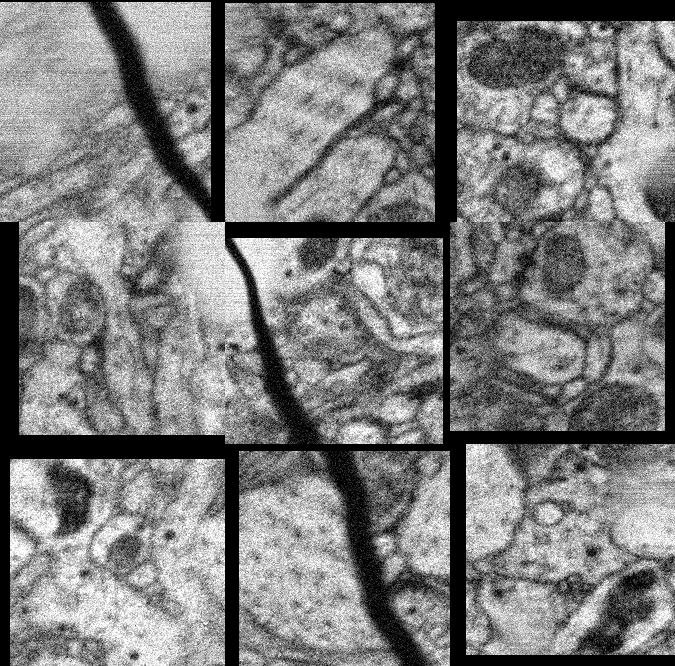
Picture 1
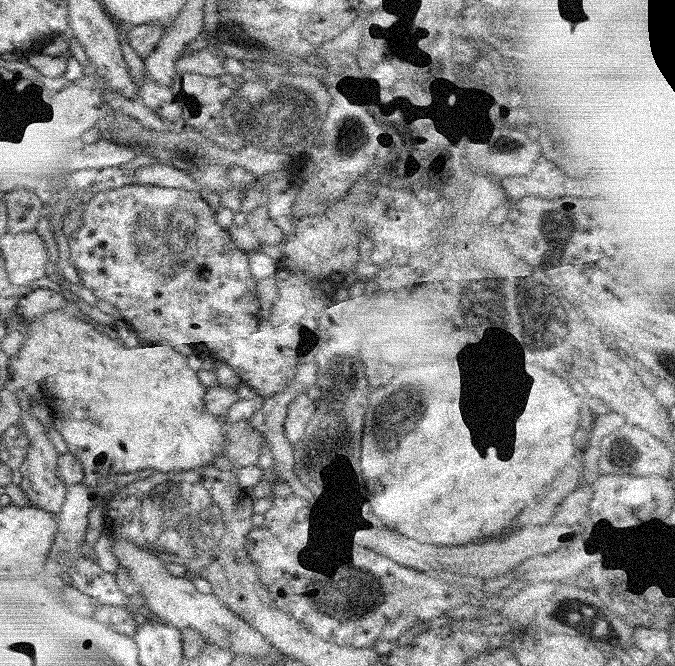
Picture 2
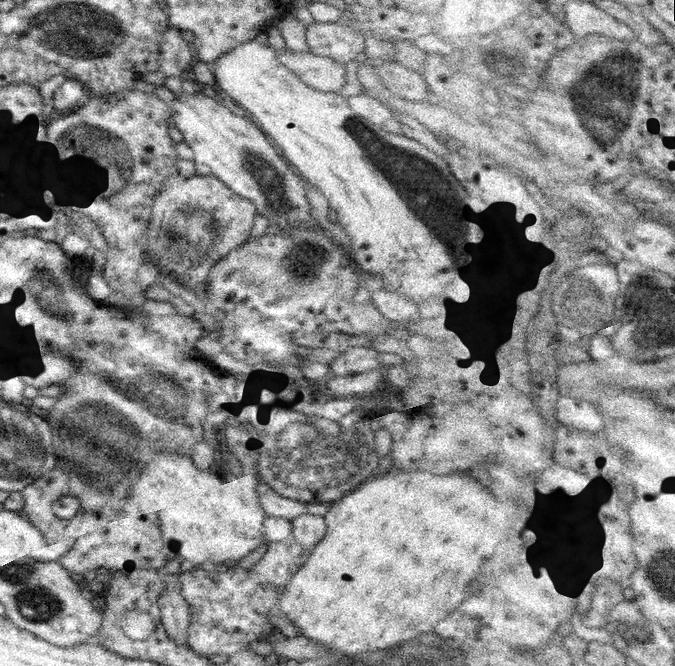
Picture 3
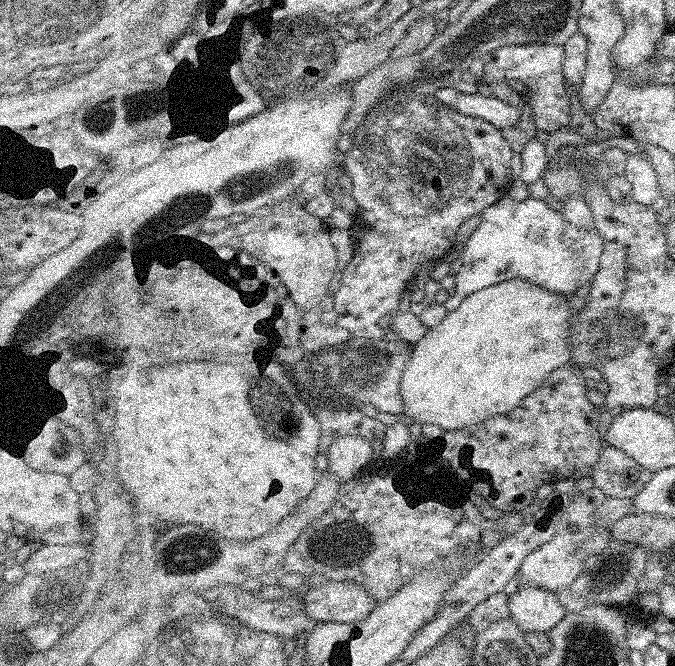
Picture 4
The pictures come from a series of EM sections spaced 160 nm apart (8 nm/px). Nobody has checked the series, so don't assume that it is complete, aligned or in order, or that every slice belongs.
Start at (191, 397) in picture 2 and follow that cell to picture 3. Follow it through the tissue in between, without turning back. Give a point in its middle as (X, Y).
(209, 508)

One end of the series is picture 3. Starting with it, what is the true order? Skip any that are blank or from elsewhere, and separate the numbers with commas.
3, 1, 4, 2

